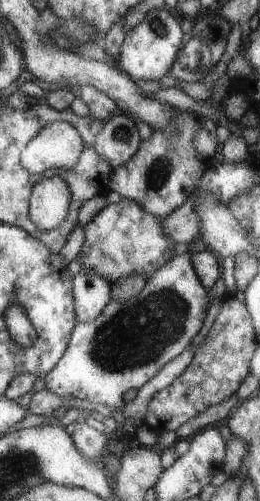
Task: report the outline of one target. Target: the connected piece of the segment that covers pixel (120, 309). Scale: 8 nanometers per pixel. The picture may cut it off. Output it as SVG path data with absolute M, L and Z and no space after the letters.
M188 253L174 255L146 279L146 284L134 298L129 298L126 302L108 301L96 318L90 322L74 325L62 356L43 375L44 389L57 394L60 398L80 398L112 408L111 416L122 424L122 430L134 434L136 430L134 424L124 420L120 412L124 402L122 400L124 392L130 388L140 388L166 362L170 362L184 348L188 348L192 338L198 334L202 326L208 306L208 291L196 279L192 268L192 255Z

